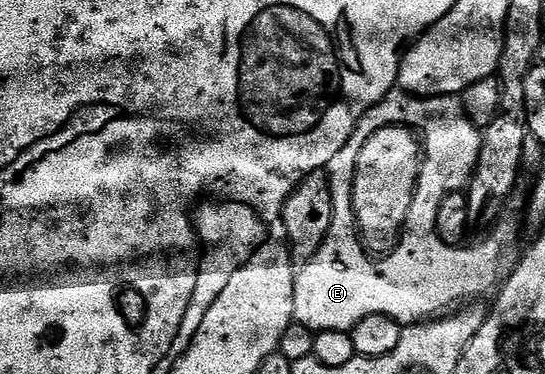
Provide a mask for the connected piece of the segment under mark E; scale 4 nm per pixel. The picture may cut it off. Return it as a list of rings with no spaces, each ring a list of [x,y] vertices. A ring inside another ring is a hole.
[[[398,91],[375,105],[362,118],[358,128],[350,136],[350,142],[330,160],[328,176],[332,195],[331,226],[328,227],[327,237],[316,251],[315,257],[297,270],[294,278],[294,321],[299,325],[307,325],[309,329],[315,331],[349,331],[356,327],[356,323],[360,323],[360,319],[368,315],[388,315],[405,327],[437,318],[463,303],[474,303],[482,299],[478,297],[489,298],[501,286],[515,260],[514,248],[518,245],[517,227],[512,222],[506,221],[507,219],[499,220],[498,224],[489,230],[488,235],[483,236],[486,238],[479,245],[466,243],[461,247],[444,244],[437,235],[436,227],[436,215],[440,211],[440,203],[444,203],[444,199],[450,193],[457,193],[469,186],[470,179],[478,168],[481,146],[482,133],[464,116],[461,104],[454,97],[415,97]],[[386,125],[407,125],[411,130],[416,131],[423,142],[430,141],[430,146],[427,144],[424,149],[422,171],[418,175],[418,191],[414,194],[414,208],[408,215],[398,246],[389,255],[374,260],[362,248],[359,234],[356,232],[354,168],[366,138]]]

